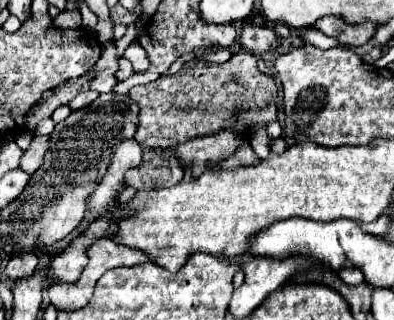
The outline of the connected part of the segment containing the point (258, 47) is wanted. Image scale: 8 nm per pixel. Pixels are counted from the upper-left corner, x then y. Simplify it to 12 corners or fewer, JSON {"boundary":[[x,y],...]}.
{"boundary":[[244,22],[240,44],[252,54],[278,46],[274,30]]}

